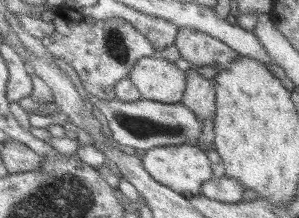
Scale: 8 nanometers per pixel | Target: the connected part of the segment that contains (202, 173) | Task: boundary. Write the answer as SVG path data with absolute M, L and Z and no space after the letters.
M188 144L161 146L147 150L143 157L145 169L162 185L185 197L201 195L202 185L214 177L213 164L204 149Z

